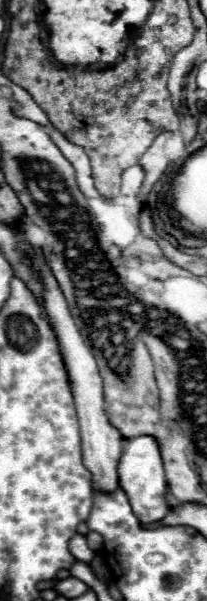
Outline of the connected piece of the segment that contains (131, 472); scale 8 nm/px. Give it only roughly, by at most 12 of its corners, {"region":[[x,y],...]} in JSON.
{"region":[[153,436],[129,440],[119,484],[143,524],[169,512]]}

